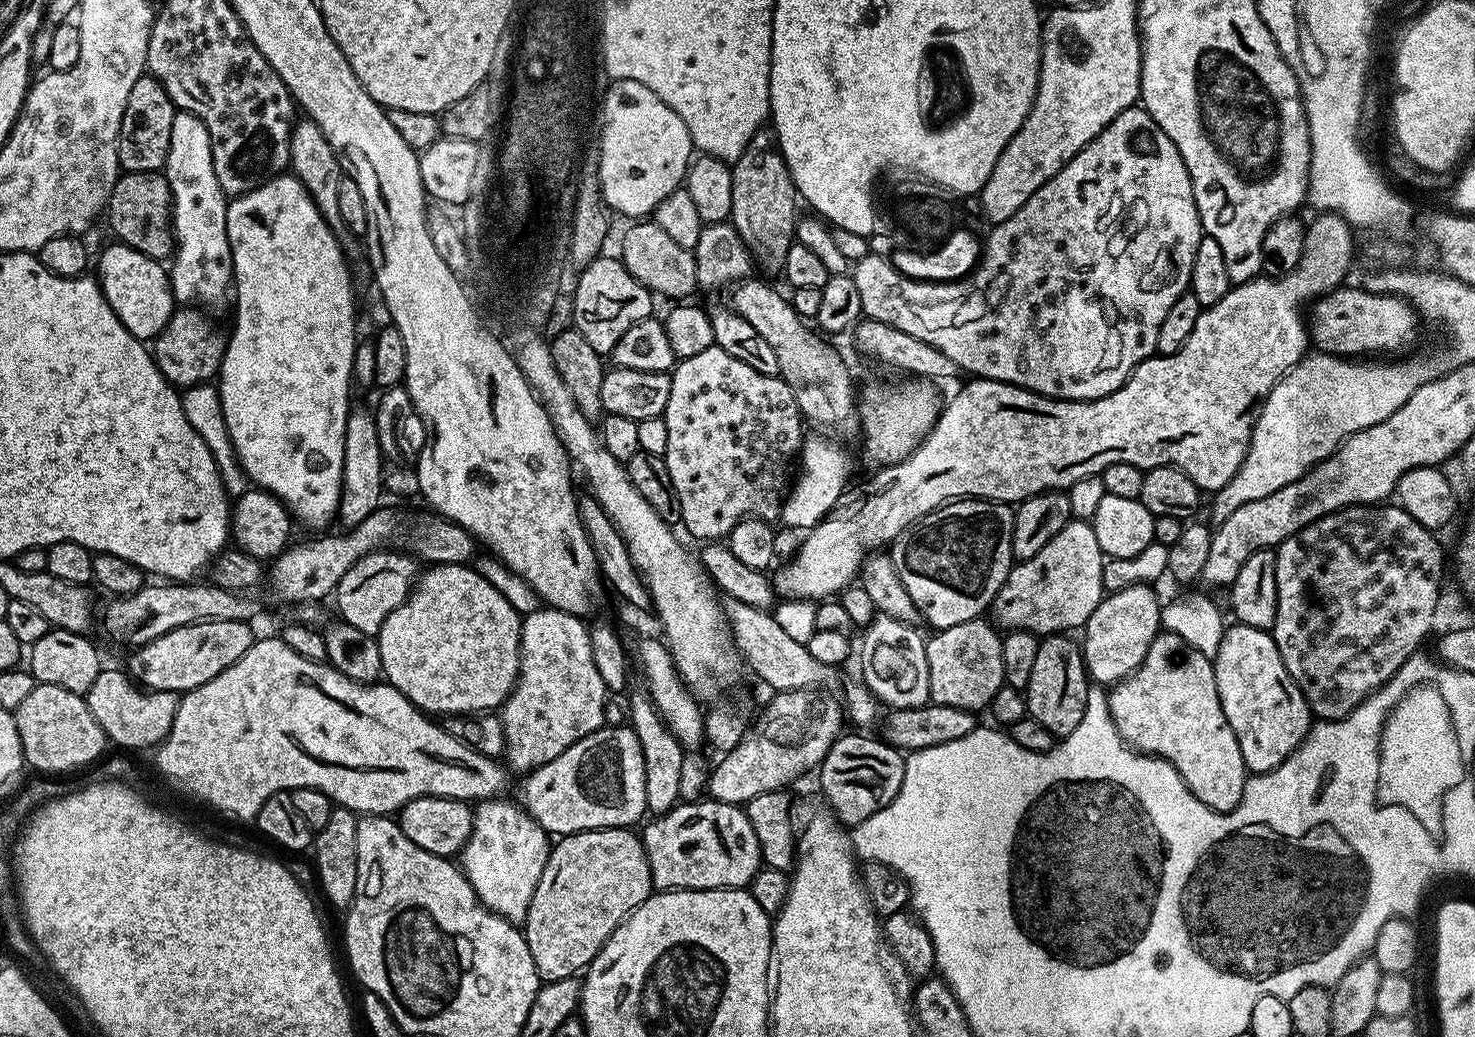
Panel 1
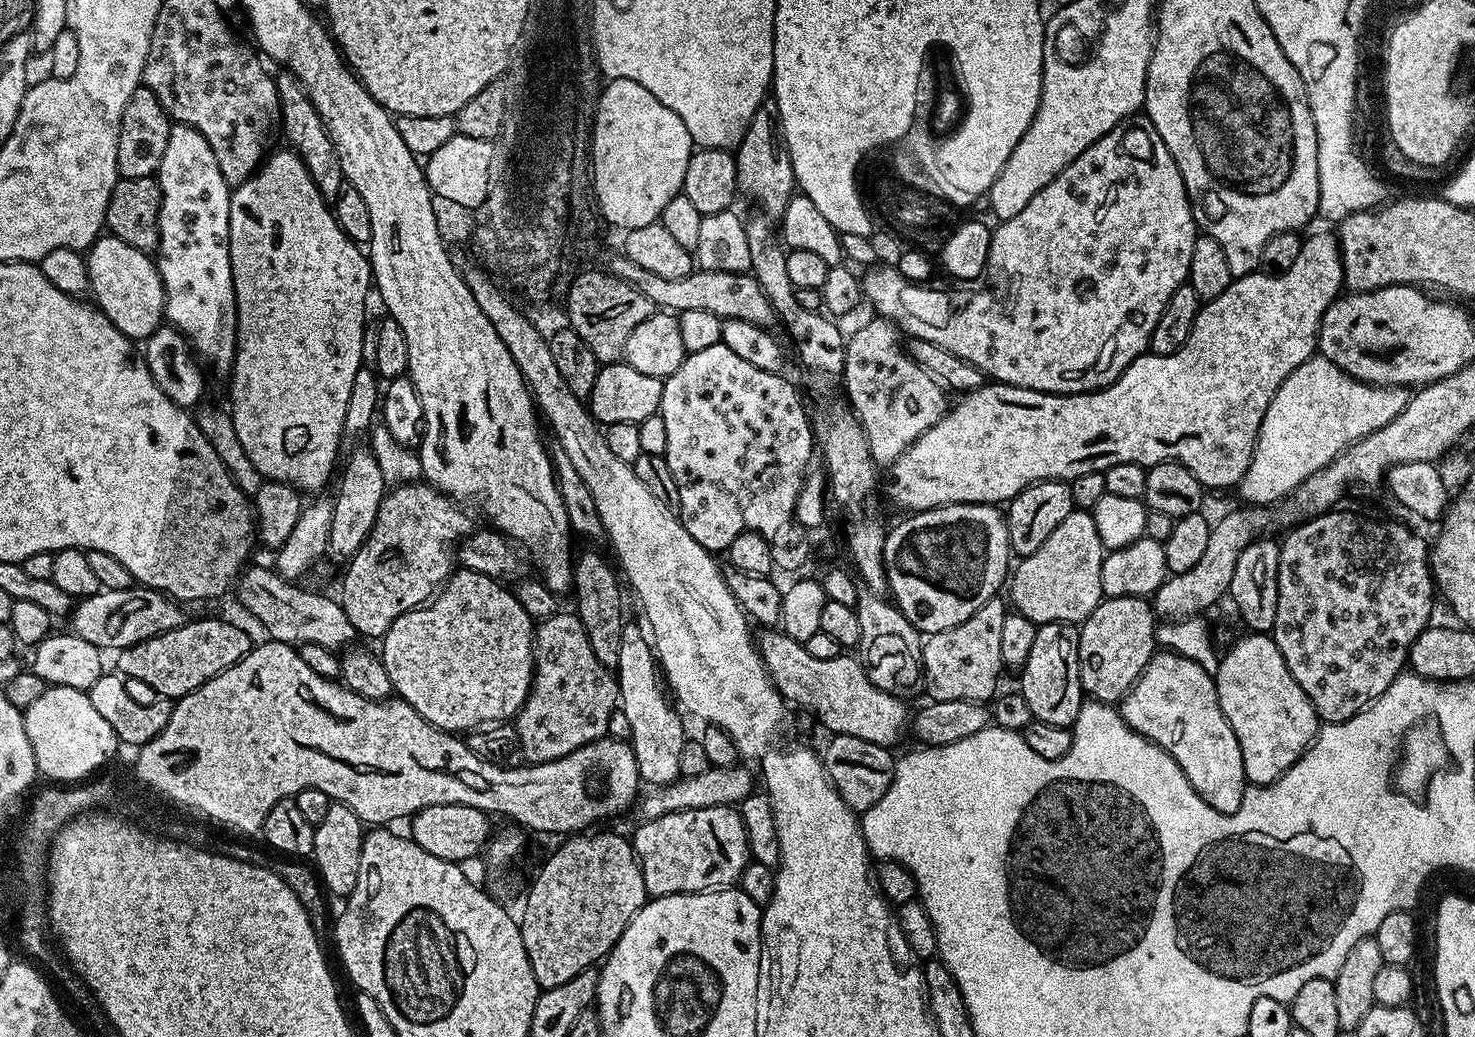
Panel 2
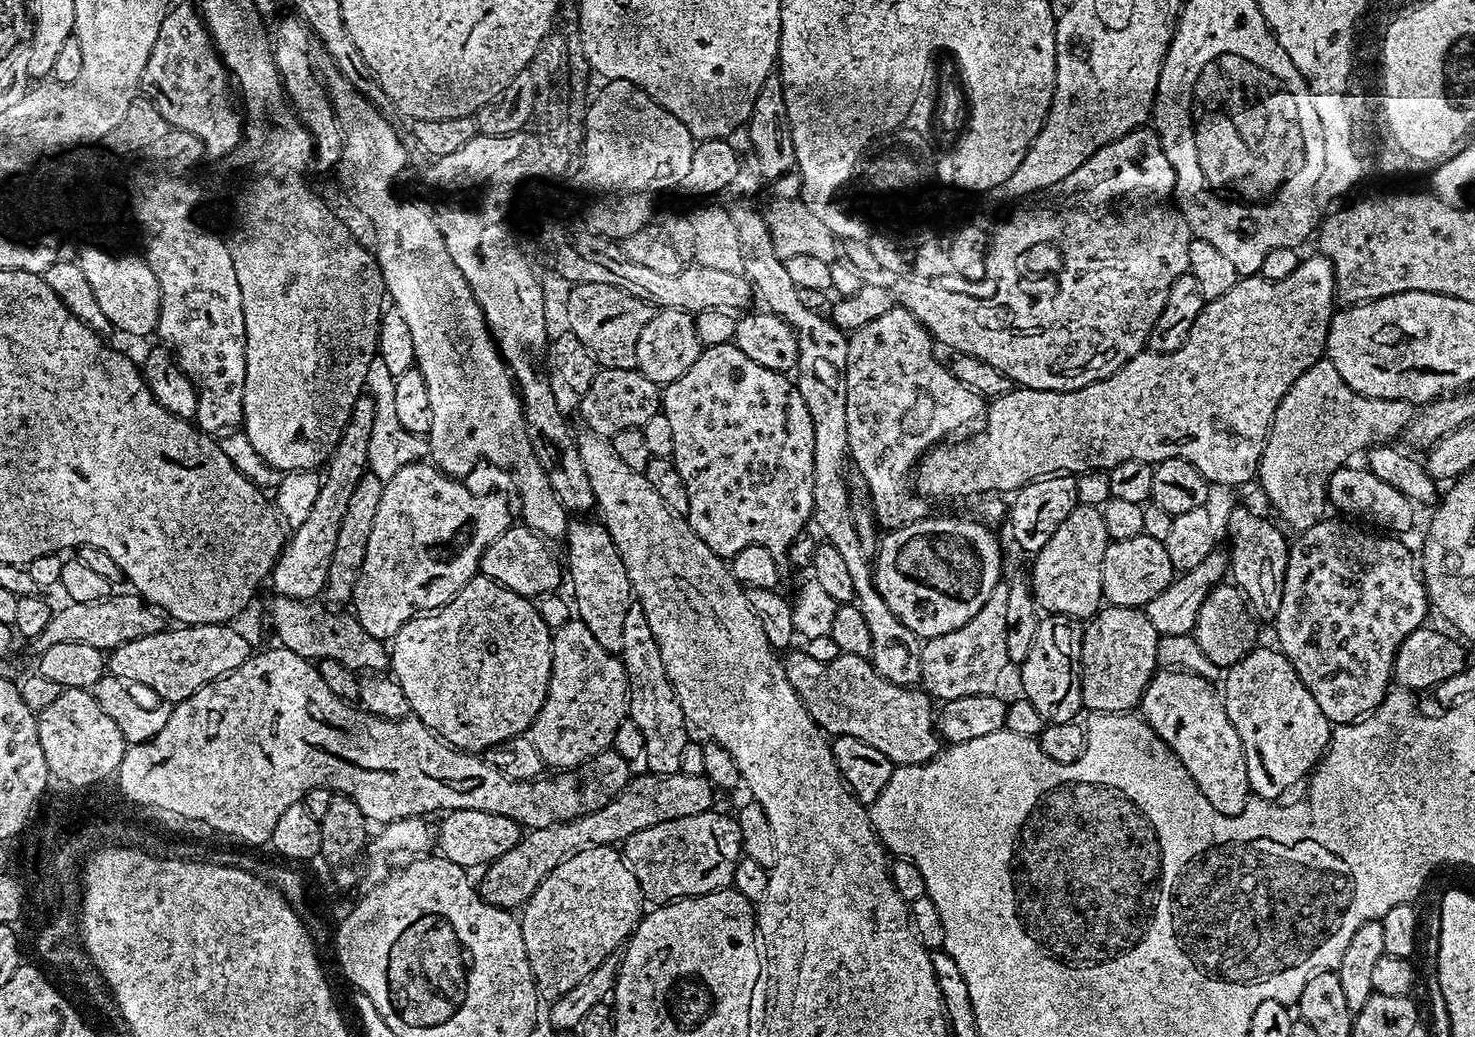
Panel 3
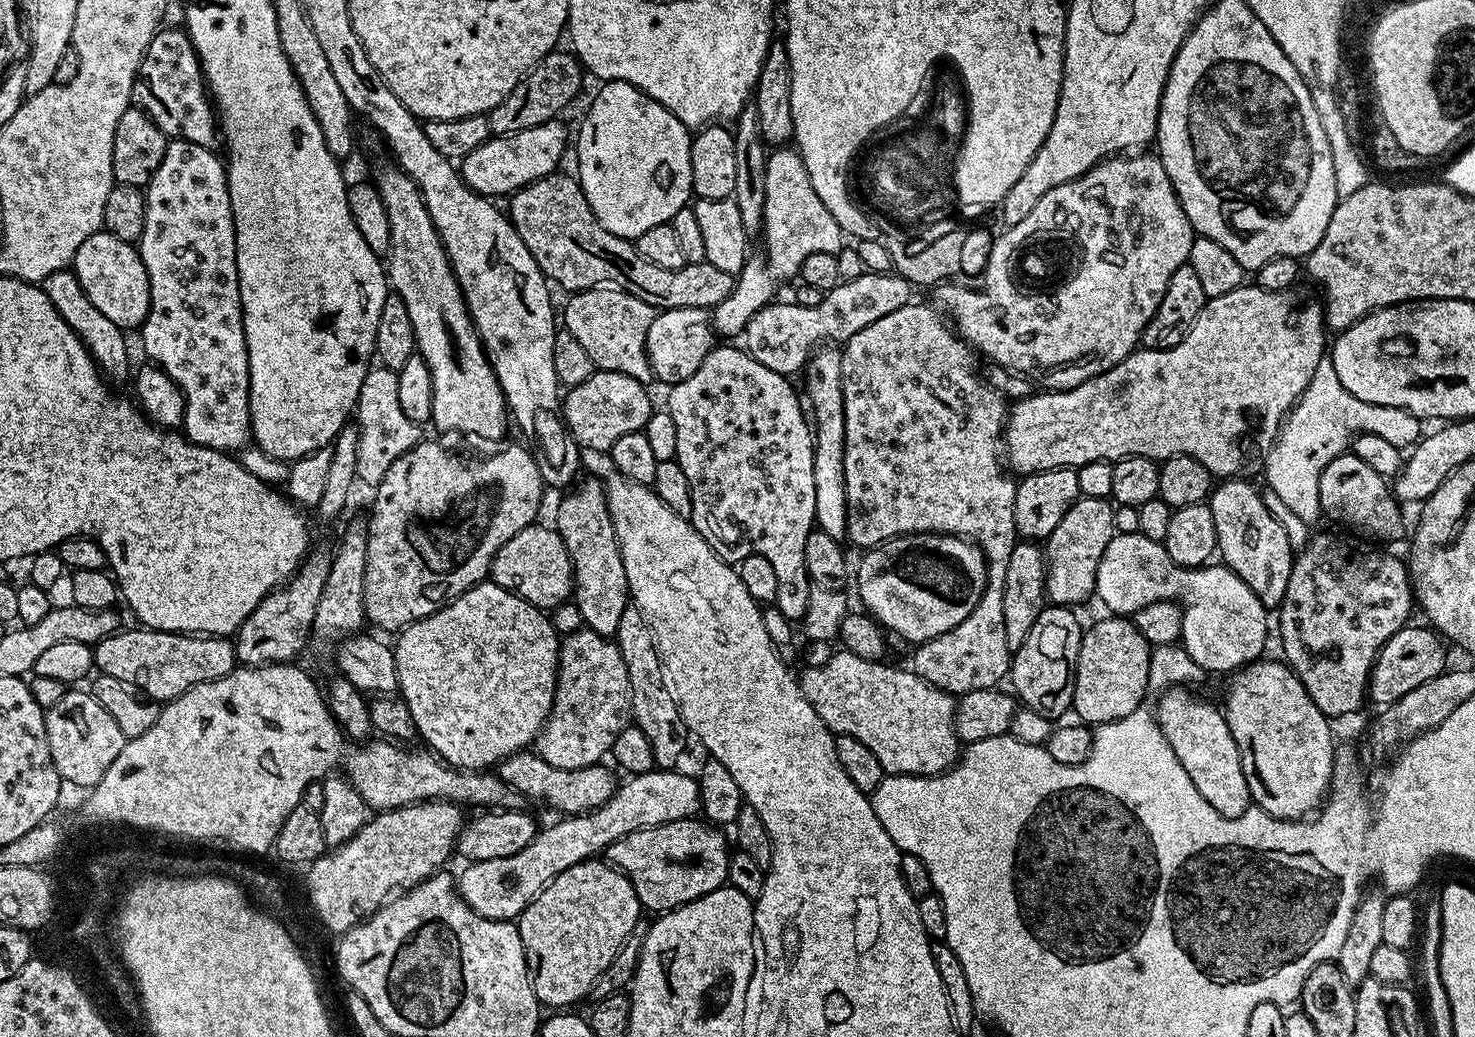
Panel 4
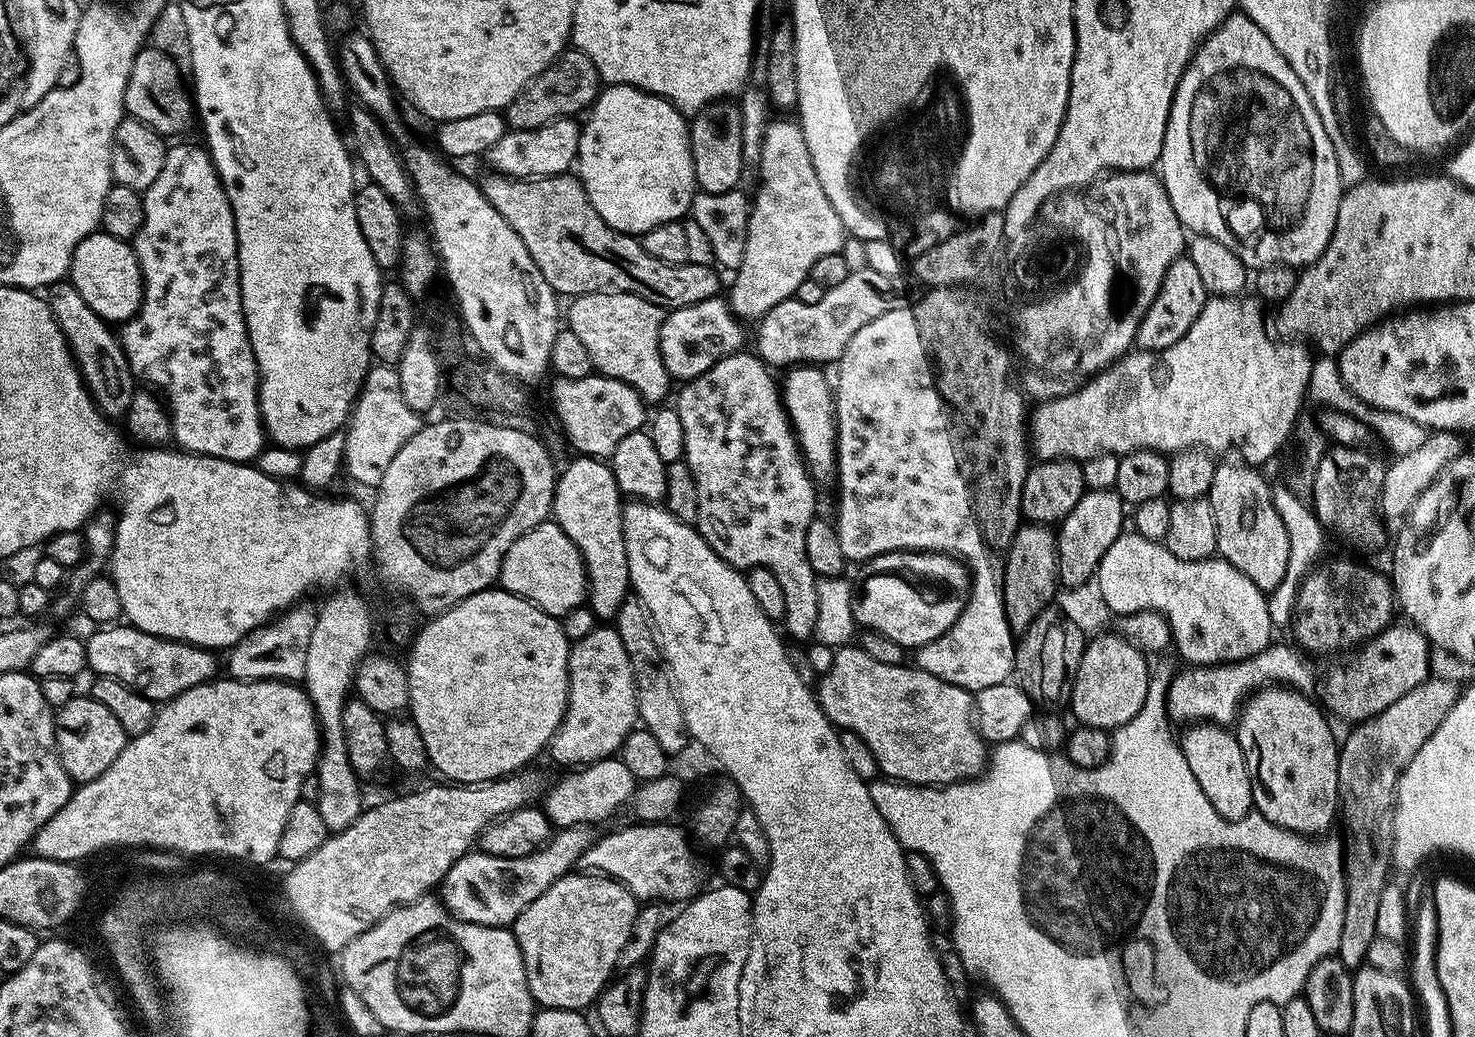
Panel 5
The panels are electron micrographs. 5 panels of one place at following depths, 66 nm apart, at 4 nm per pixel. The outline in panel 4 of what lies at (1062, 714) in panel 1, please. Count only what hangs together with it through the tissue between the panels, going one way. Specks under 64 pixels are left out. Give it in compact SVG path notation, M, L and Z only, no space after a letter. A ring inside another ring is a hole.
M1046 606L1038 614L1034 626L1030 626L1030 634L1026 634L1026 642L1011 657L1010 681L1019 703L1030 710L1038 710L1048 720L1059 721L1065 711L1071 709L1074 690L1076 689L1076 663L1078 662L1078 650L1080 649L1080 637L1082 629L1075 621L1073 609L1068 606Z

